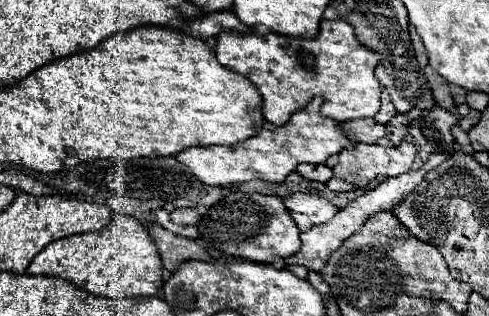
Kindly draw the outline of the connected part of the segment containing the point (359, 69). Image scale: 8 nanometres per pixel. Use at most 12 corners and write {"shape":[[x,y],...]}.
{"shape":[[345,20],[313,40],[223,30],[215,52],[281,126],[313,96],[339,124],[373,118],[379,56]]}

